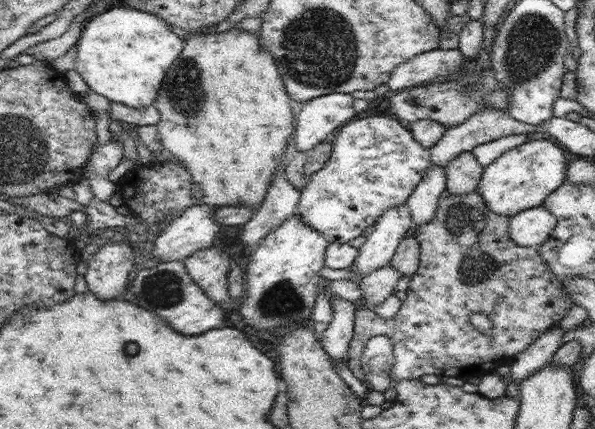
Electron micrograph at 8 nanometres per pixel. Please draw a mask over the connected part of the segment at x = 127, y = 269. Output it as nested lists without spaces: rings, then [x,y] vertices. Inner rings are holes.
[[[109,241],[100,246],[89,260],[85,273],[89,290],[100,300],[112,300],[112,298],[124,296],[126,287],[129,286],[129,278],[133,276],[134,255],[136,255],[136,251],[130,243]]]

